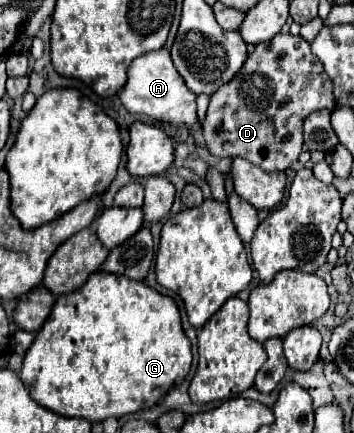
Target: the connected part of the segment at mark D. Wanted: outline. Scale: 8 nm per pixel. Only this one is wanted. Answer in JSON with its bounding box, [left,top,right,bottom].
[202,34,334,170]

